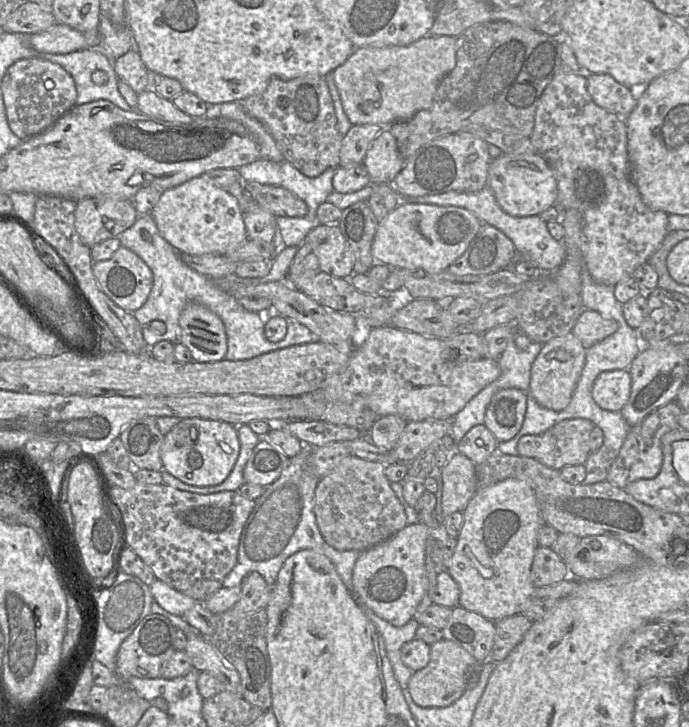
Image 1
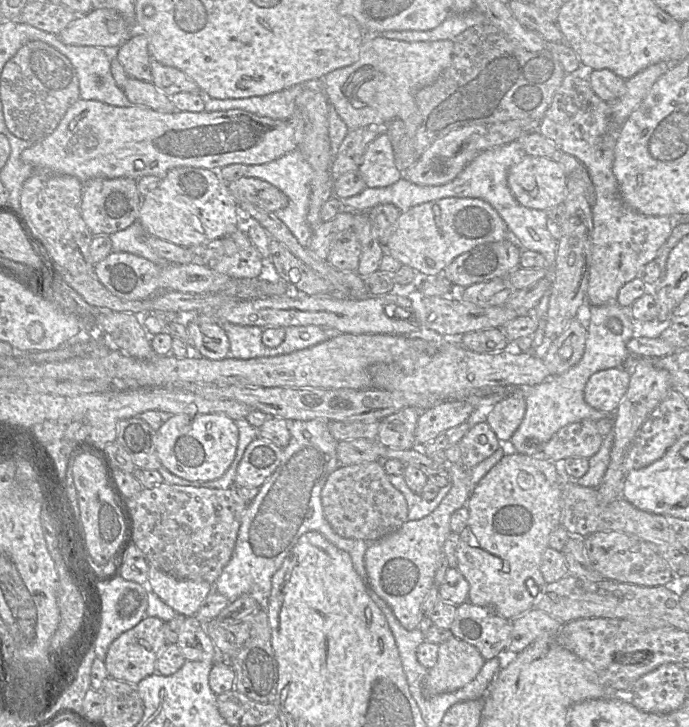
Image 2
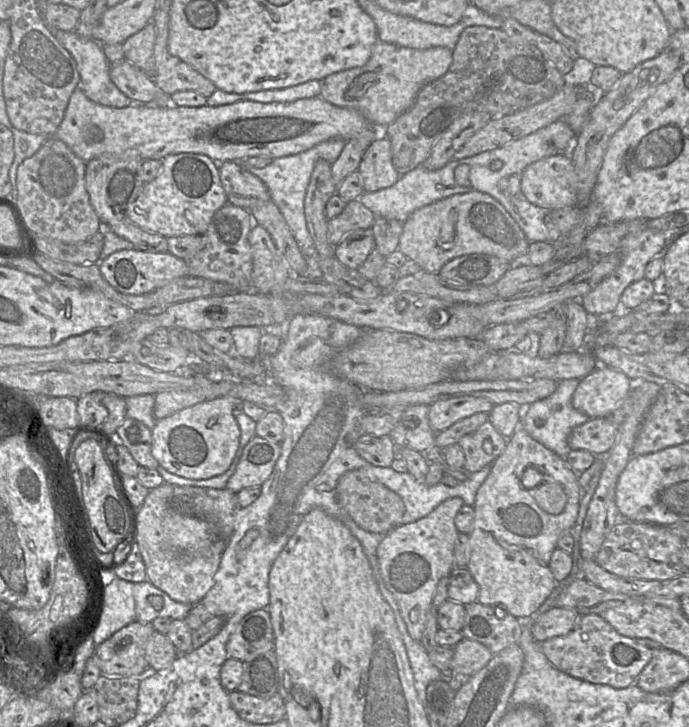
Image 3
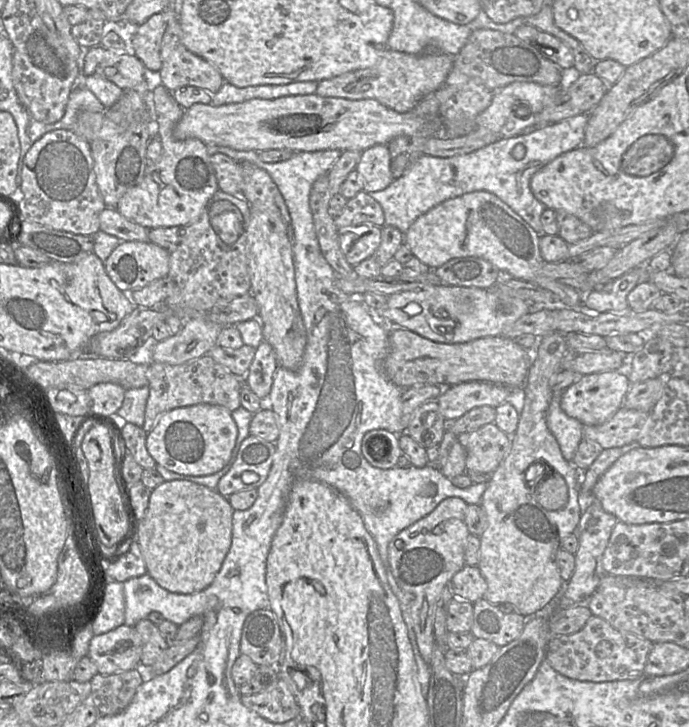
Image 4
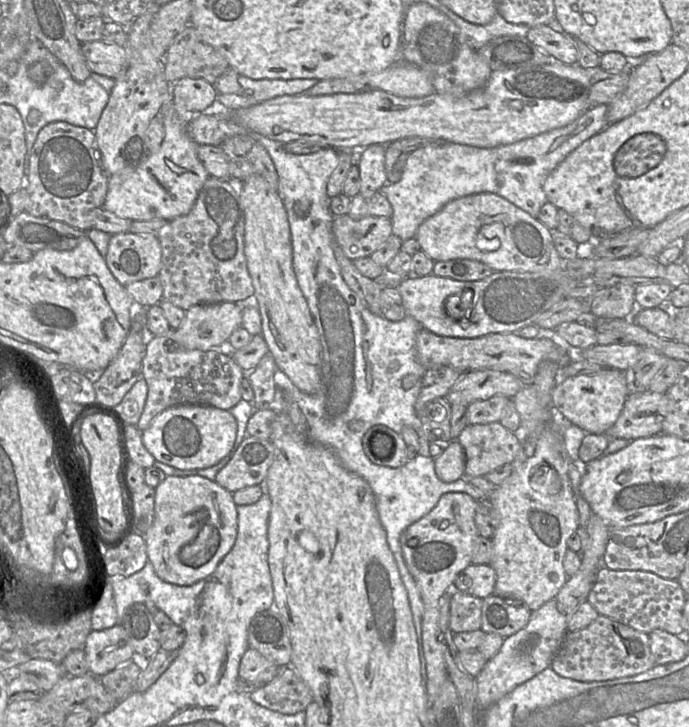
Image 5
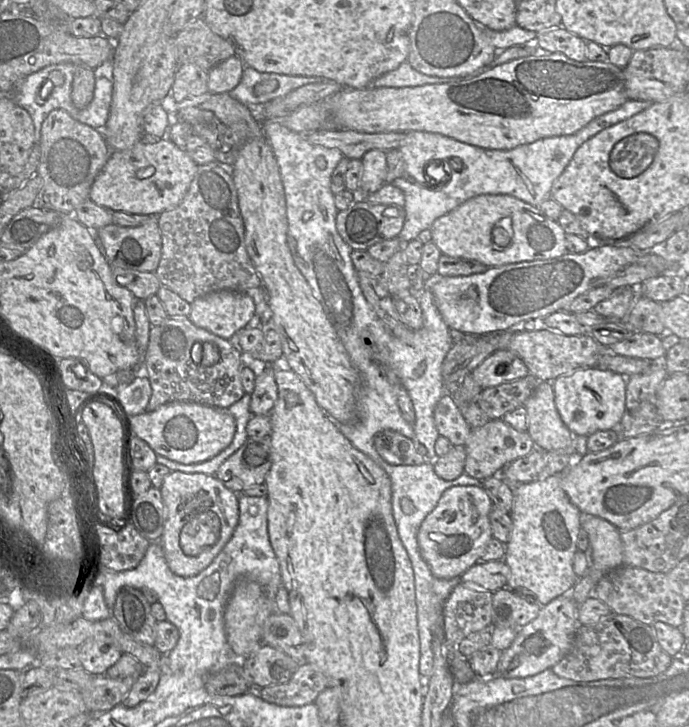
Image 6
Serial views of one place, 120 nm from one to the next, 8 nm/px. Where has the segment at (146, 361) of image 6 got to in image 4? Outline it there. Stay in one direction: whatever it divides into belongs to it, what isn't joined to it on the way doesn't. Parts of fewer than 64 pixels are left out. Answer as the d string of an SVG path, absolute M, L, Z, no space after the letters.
M203 355L178 365L150 362L146 376L149 397L146 403L145 421L142 428L147 433L153 429L164 413L175 408L196 404L212 404L223 406L232 412L241 406L240 390L243 379L217 363L210 355Z

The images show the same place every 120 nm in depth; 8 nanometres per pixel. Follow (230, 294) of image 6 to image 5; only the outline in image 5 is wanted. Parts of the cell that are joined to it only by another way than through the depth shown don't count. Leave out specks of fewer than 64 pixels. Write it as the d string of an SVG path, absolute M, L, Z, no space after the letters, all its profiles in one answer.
M241 303L194 305L186 311L182 324L175 330L175 341L187 350L218 348L234 330L242 327L242 313Z

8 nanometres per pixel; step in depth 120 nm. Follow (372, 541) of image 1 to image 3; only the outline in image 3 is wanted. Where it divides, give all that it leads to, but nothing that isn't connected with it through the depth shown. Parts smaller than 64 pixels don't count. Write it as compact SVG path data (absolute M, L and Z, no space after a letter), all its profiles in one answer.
M364 468L347 471L339 478L336 485L336 497L354 522L368 532L387 534L401 524L405 513L402 498L367 473Z

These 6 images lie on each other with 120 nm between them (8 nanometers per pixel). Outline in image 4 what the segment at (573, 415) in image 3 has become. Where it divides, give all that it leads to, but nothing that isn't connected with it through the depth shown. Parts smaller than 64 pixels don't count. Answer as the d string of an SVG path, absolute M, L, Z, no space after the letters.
M554 393L546 415L548 429L556 438L563 457L572 463L583 438L584 424L568 416L560 406L561 393Z

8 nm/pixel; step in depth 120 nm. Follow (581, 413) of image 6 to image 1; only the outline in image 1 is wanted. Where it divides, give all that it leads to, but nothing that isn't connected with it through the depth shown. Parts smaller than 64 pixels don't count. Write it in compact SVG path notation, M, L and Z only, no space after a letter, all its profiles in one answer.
M628 370L604 371L592 387L594 401L602 409L620 412L631 394L631 375Z

